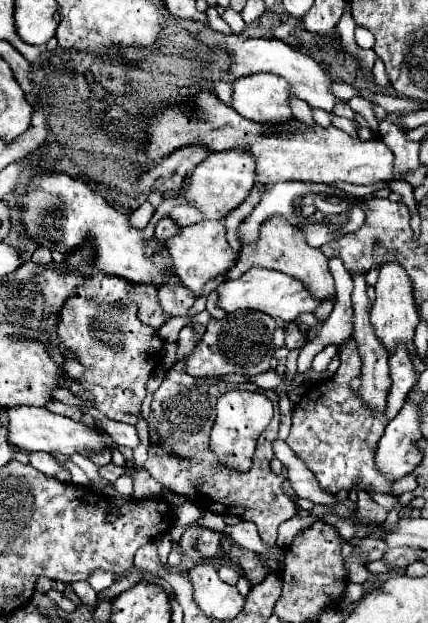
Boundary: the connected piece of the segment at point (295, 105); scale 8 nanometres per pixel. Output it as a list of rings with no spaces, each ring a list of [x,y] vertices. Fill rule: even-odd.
[[[293,97],[293,99],[289,99],[289,103],[291,103],[291,109],[293,109],[293,117],[295,117],[295,119],[299,119],[299,121],[303,121],[303,123],[309,123],[309,125],[315,123],[315,121],[311,119],[311,107],[309,107],[305,101],[299,101],[297,97]]]

